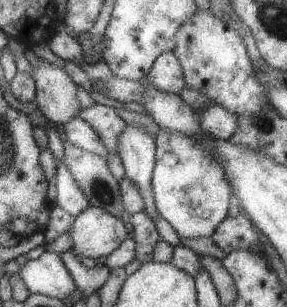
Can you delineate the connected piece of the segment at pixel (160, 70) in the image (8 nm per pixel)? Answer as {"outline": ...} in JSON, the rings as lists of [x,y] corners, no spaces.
{"outline":[[[173,52],[159,54],[146,78],[159,91],[171,95],[180,96],[186,84],[180,63]]]}

